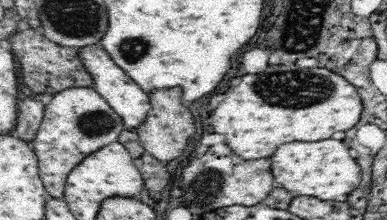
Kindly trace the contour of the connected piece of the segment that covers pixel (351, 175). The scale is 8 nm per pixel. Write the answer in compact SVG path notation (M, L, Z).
M333 138L319 142L289 142L277 148L277 152L271 156L271 162L275 182L293 192L295 197L305 194L323 201L345 202L349 192L353 192L361 180L361 170L353 156L349 156L349 148Z

